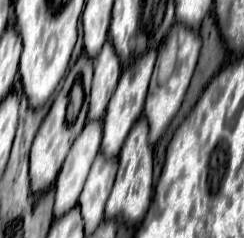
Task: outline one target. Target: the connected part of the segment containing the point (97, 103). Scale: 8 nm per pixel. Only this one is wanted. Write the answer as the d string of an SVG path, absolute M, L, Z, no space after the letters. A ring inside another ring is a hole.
M106 39L100 55L94 59L94 79L92 79L92 93L90 93L90 119L102 119L110 95L120 77L120 59L112 51L112 41Z

